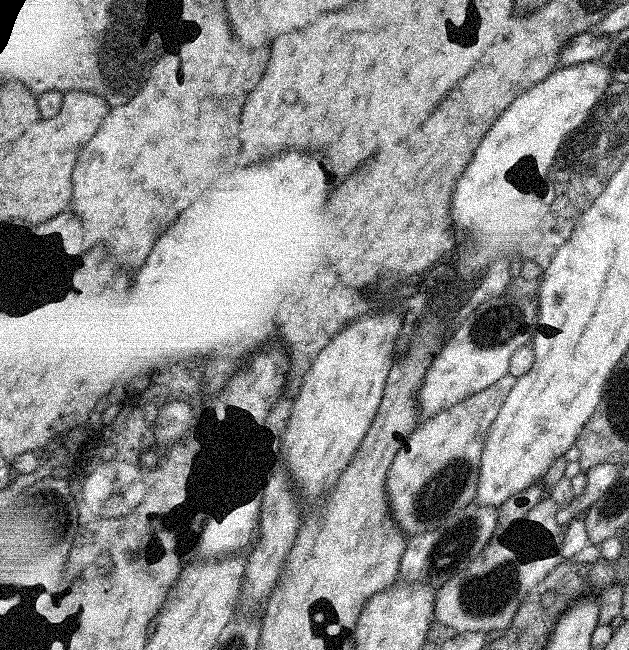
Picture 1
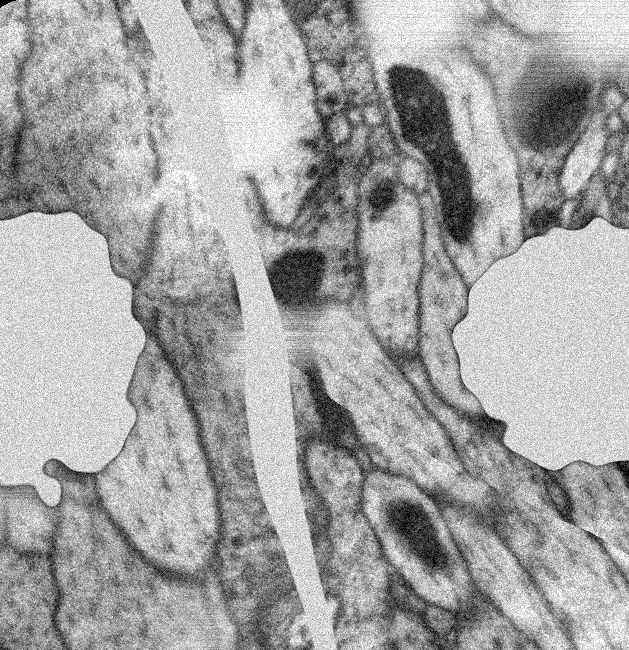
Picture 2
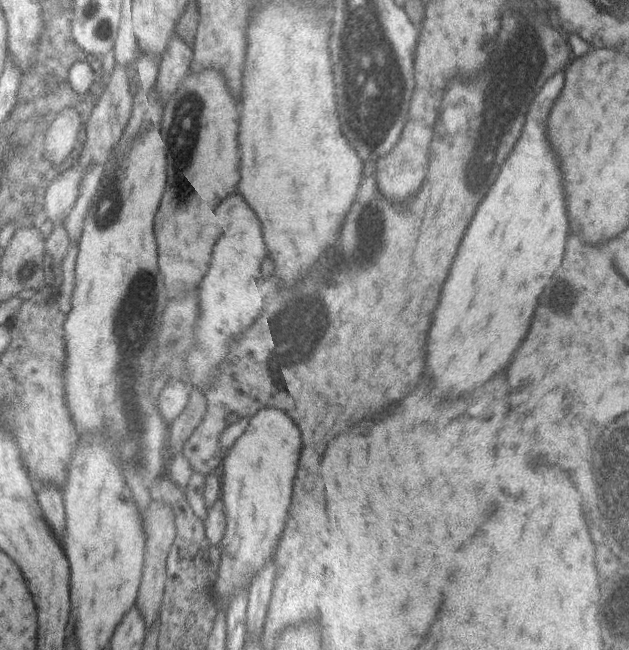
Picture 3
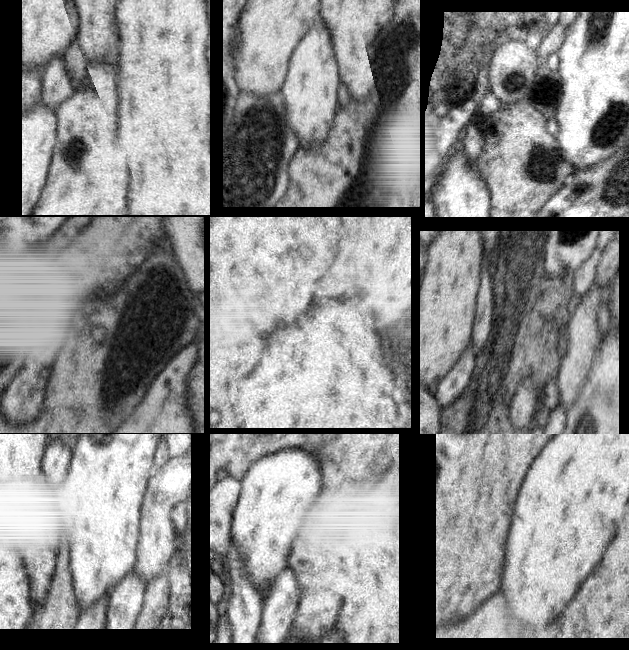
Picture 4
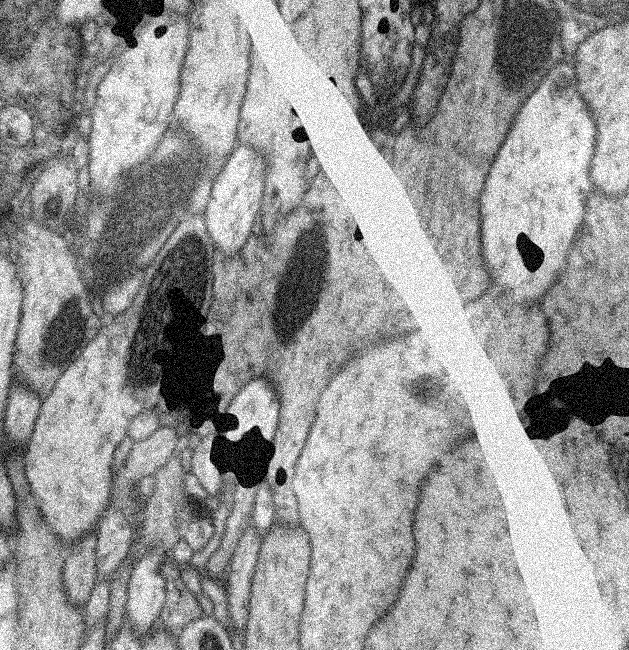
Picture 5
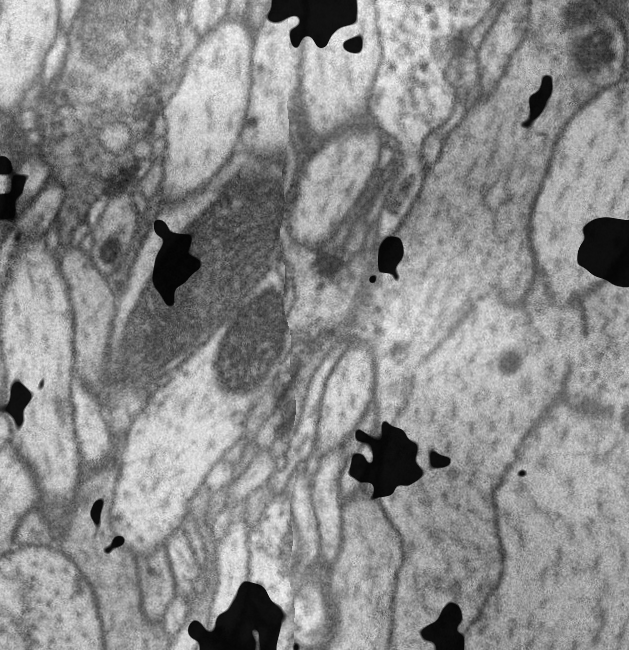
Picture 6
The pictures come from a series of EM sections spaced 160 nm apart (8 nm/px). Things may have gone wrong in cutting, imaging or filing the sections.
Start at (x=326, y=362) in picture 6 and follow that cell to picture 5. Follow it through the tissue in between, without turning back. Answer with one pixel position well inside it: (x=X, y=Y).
(x=206, y=467)

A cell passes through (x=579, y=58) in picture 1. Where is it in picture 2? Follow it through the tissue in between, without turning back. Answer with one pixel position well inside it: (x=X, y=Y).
(x=230, y=5)

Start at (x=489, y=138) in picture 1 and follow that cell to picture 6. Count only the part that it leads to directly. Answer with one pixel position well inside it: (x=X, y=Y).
(x=350, y=388)

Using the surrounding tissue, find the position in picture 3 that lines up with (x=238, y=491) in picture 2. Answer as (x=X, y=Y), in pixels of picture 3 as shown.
(x=442, y=250)

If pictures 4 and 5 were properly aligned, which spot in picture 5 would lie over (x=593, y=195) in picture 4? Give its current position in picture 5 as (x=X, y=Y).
(x=108, y=385)

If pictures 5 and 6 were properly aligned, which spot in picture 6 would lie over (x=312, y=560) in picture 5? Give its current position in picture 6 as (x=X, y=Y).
(x=397, y=582)

